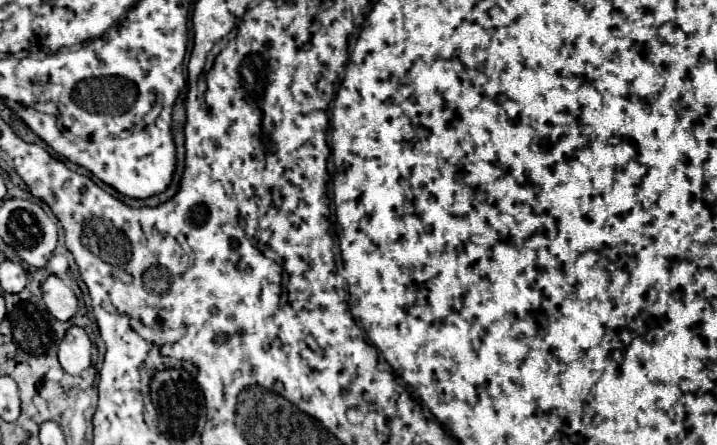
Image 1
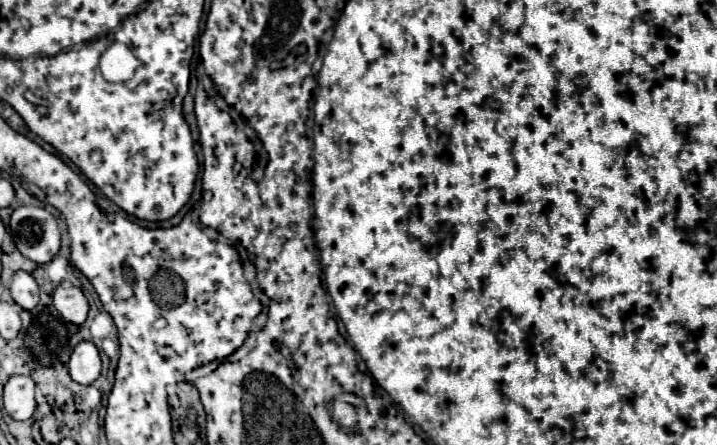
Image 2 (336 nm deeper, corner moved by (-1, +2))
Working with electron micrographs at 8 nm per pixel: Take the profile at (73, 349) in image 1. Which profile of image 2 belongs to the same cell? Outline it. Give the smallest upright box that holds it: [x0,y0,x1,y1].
[69,341,101,385]

